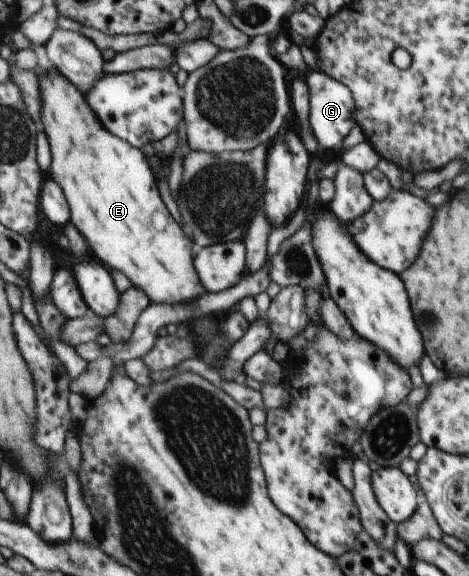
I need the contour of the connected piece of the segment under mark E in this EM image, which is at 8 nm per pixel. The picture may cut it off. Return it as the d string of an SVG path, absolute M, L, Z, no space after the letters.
M55 66L48 71L43 71L38 79L41 93L41 129L48 138L51 136L49 140L53 158L51 176L61 186L69 202L71 222L85 236L93 254L101 262L105 262L115 270L125 272L131 278L131 282L139 290L143 290L153 302L169 300L169 304L179 304L179 302L187 302L189 296L191 300L197 298L201 294L201 284L193 268L191 240L183 234L181 226L167 212L145 154L140 148L111 134L89 106L83 90L77 88Z

